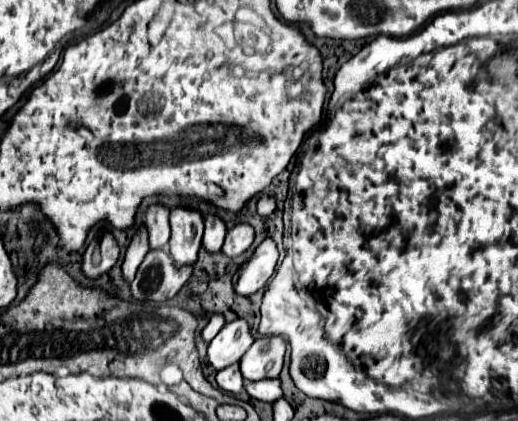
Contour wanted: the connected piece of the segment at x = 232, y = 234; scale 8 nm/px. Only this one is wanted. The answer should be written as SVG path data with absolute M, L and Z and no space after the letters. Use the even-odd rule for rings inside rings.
M238 223L238 225L234 225L228 231L222 251L228 257L238 257L238 255L242 255L252 245L252 241L254 241L254 229L252 229L252 225Z

